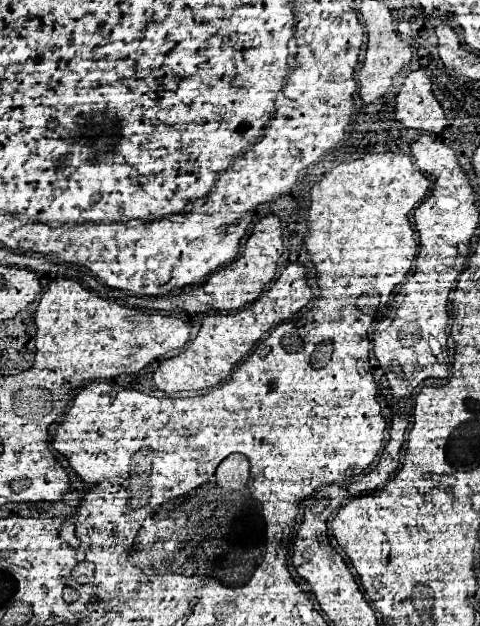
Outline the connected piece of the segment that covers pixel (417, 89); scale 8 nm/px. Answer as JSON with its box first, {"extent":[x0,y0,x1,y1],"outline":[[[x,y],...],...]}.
{"extent":[394,69,446,135],"outline":[[[416,69],[404,79],[396,95],[394,113],[396,119],[410,129],[422,129],[438,135],[446,127],[444,109],[436,101],[424,69]]]}

